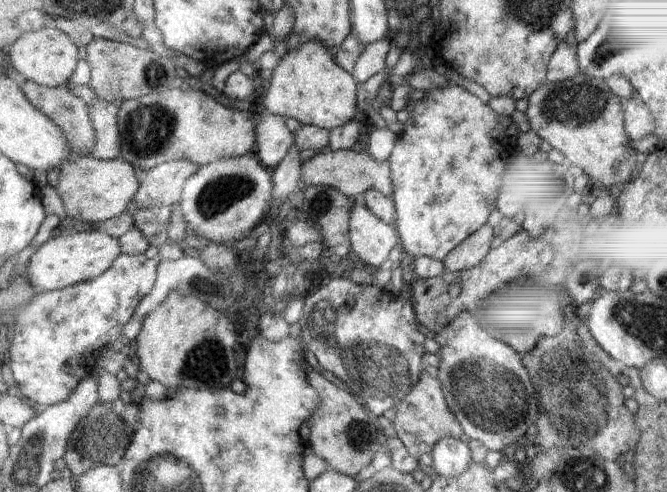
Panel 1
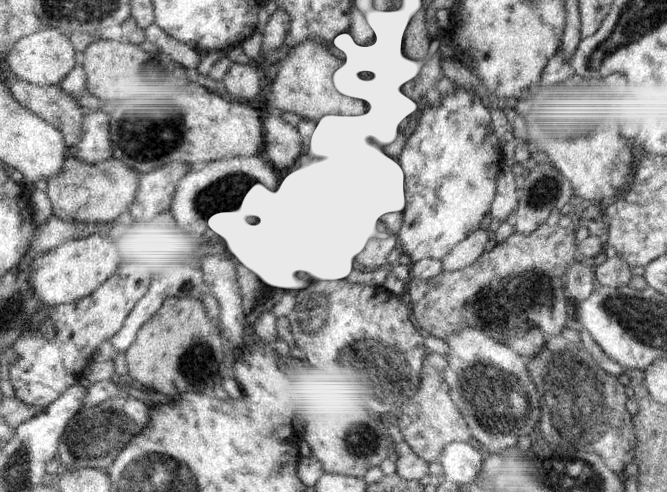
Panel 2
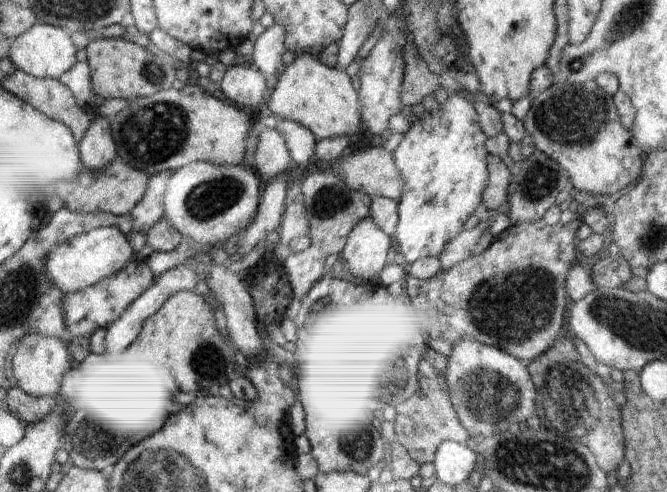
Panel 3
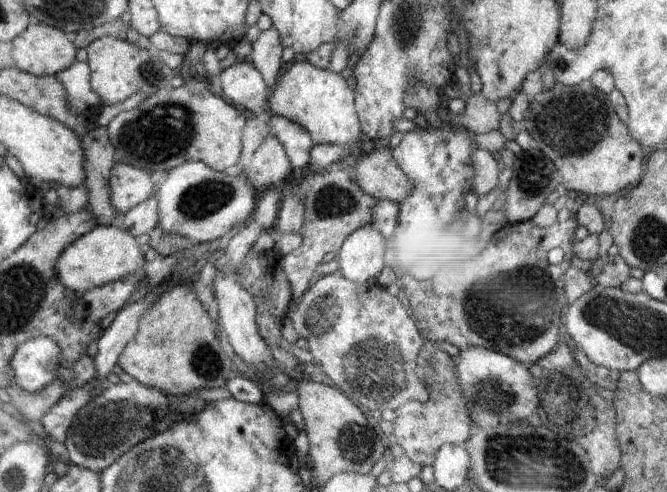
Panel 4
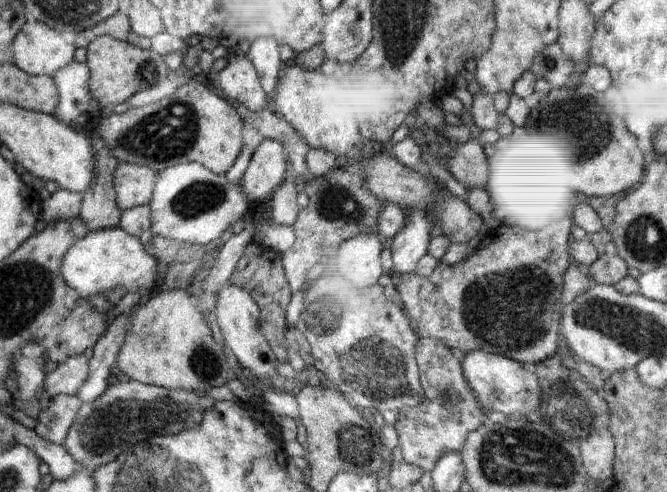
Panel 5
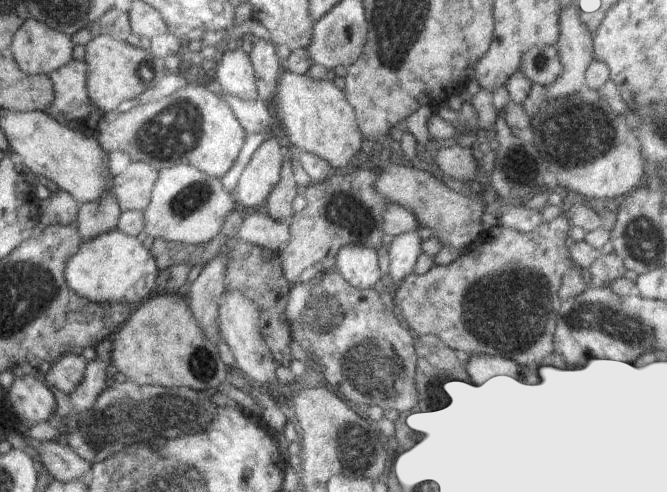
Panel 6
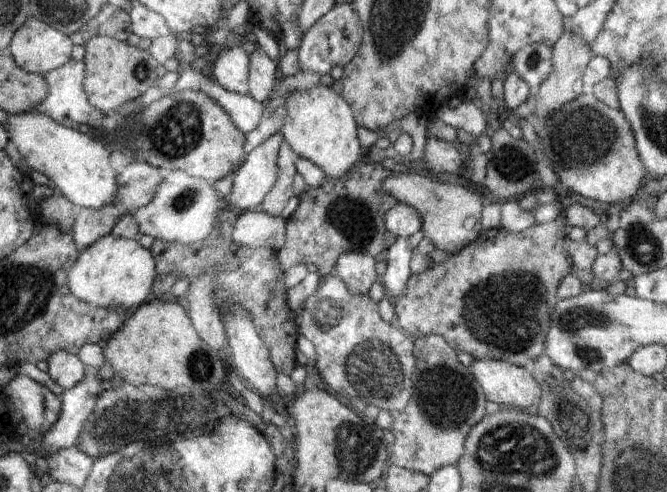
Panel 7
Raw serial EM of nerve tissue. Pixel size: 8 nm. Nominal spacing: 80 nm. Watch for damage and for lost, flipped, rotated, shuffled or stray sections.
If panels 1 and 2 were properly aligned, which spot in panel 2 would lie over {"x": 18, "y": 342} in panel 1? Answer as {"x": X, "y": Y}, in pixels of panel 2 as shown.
{"x": 16, "y": 353}

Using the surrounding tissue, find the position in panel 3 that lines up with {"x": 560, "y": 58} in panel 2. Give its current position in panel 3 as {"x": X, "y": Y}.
{"x": 554, "y": 61}

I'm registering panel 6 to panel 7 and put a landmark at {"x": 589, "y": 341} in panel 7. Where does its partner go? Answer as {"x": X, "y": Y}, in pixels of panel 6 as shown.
{"x": 589, "y": 341}

